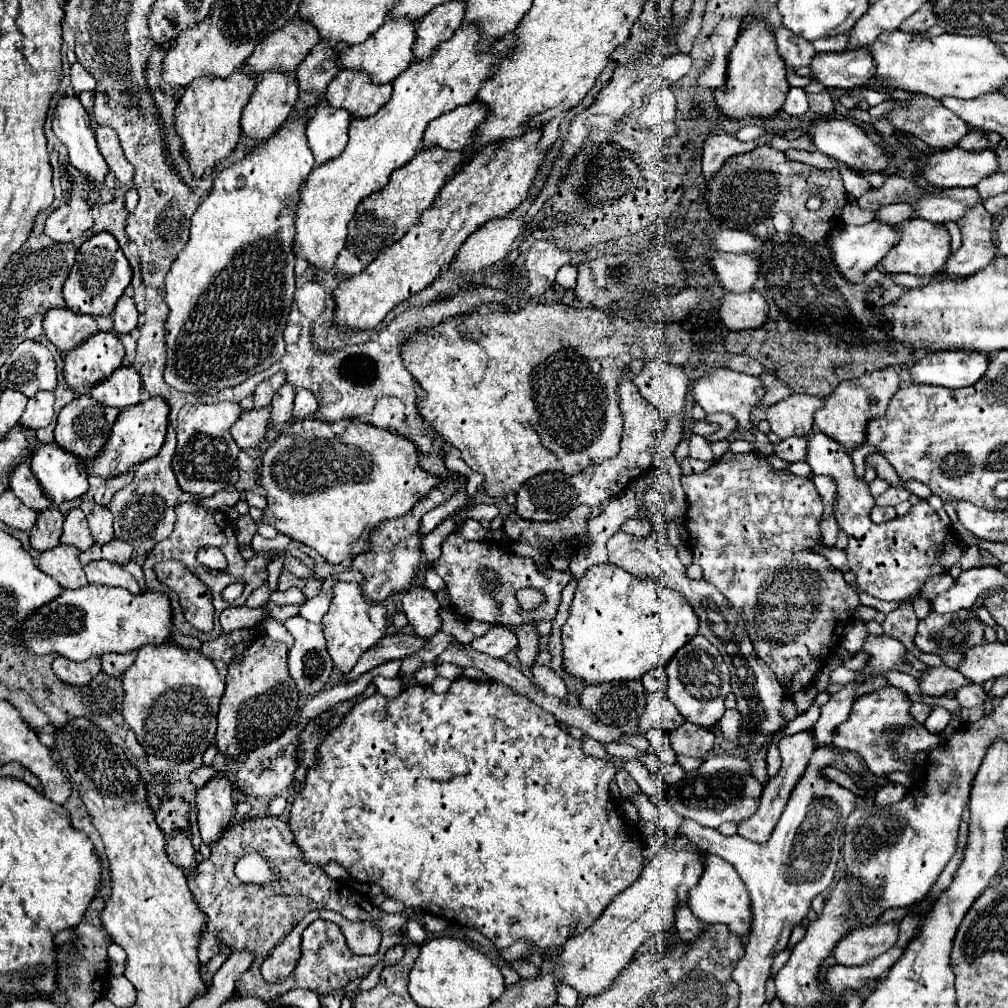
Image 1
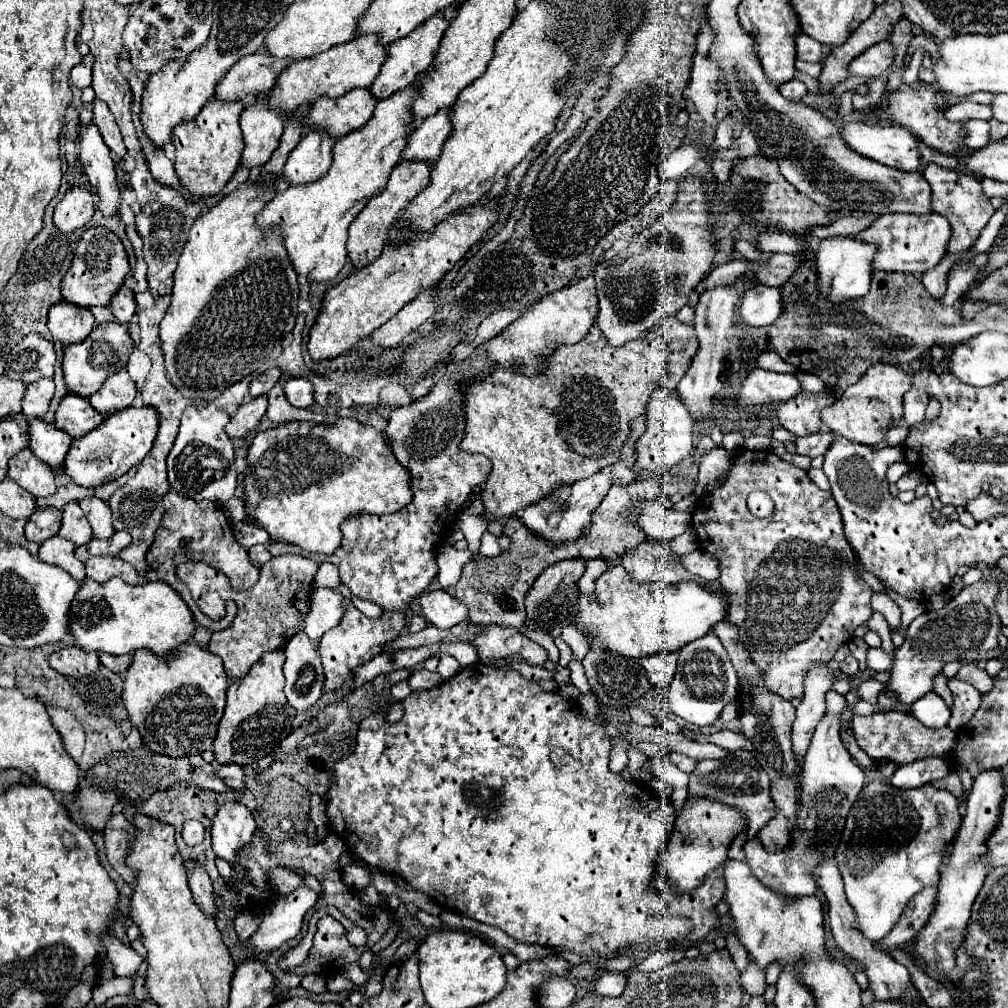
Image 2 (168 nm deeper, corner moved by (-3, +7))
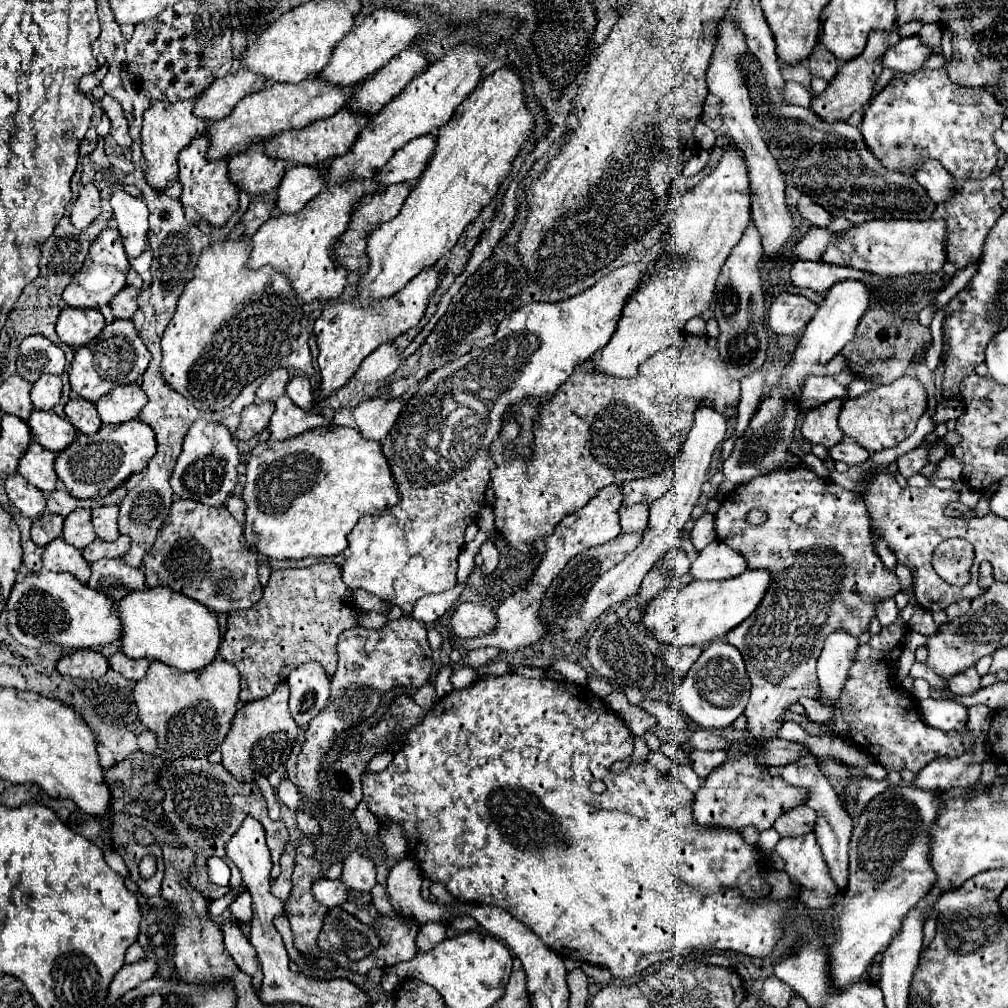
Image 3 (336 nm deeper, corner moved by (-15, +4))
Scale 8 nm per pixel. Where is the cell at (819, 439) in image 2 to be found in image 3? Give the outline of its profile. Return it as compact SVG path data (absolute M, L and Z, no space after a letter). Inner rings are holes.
M845 438L841 444L833 446L829 450L829 454L831 454L833 460L841 460L841 462L845 462L849 466L863 464L865 460L869 460L869 452L863 446L859 446L853 440L849 440L849 438Z

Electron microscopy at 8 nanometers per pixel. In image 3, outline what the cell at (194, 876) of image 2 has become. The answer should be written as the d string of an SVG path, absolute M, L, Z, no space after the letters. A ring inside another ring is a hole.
M227 922L223 926L223 934L225 934L225 950L229 952L233 962L239 966L239 970L243 970L245 974L249 974L253 978L255 988L261 988L263 972L259 968L257 952L245 938L243 930L239 926L235 926L235 922Z

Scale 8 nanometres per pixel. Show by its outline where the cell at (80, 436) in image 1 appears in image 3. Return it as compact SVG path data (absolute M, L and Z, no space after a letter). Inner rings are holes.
M79 396L71 398L67 404L65 404L65 416L67 420L83 434L91 436L95 434L99 428L101 428L101 420L99 420L99 414L95 410L95 404L89 402L89 400L83 400Z

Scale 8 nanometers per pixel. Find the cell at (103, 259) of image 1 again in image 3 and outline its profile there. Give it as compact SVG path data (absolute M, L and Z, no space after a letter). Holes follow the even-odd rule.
M105 228L97 236L97 240L93 242L81 272L75 274L71 284L63 290L65 306L99 310L103 304L107 304L125 286L127 270L129 270L129 260L127 260L127 254L125 254L125 248L123 248L123 240L119 236L119 230L117 228Z

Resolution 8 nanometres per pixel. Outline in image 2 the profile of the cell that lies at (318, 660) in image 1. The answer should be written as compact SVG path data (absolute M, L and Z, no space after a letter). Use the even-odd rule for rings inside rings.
M299 631L285 647L285 693L293 709L309 709L323 693L325 673L315 643Z

